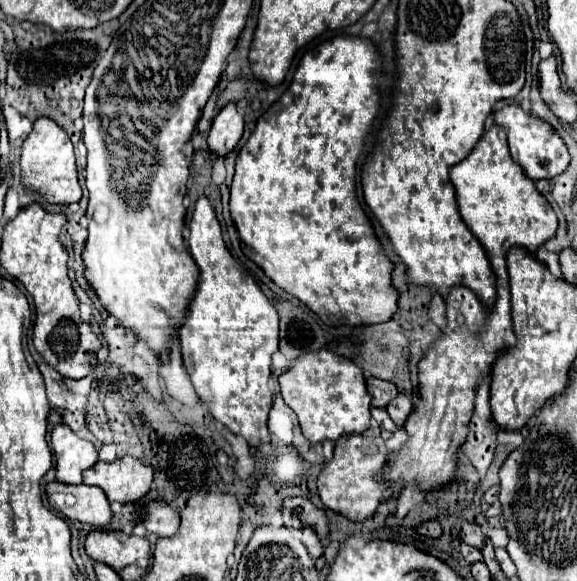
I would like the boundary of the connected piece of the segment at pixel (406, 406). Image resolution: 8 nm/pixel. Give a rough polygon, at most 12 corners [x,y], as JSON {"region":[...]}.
{"region":[[398,393],[396,399],[388,403],[390,419],[398,427],[410,415],[412,405],[410,397]]}

